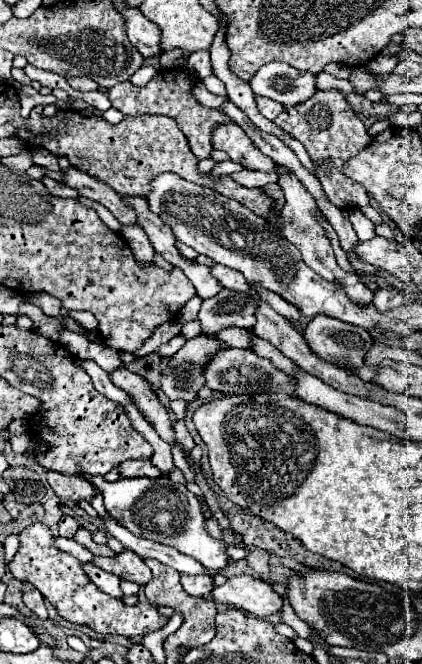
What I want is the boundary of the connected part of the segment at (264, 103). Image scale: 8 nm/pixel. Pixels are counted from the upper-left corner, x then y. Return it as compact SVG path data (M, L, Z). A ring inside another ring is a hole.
M256 96L256 105L258 111L260 111L266 119L270 119L270 121L275 119L276 115L282 111L282 105L280 105L280 103L276 103L276 101L268 97Z

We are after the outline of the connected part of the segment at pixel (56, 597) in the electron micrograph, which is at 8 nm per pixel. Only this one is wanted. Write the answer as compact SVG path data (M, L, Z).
M44 523L28 525L20 535L20 549L14 561L8 565L12 575L20 581L30 581L58 611L60 617L74 625L86 625L100 635L124 635L136 637L162 629L168 623L168 617L158 613L158 607L152 603L126 605L122 599L104 595L82 571L82 563L56 549L54 535Z

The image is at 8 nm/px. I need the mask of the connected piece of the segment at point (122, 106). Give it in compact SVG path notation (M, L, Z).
M166 69L160 71L148 85L136 87L130 81L120 83L108 91L108 97L112 101L112 107L116 107L122 115L134 117L134 115L168 115L172 117L182 133L186 135L192 153L198 159L208 159L212 155L212 145L210 145L210 133L218 123L228 123L230 119L222 115L218 109L206 109L202 107L194 97L192 97L192 87L194 87L194 77L182 69Z

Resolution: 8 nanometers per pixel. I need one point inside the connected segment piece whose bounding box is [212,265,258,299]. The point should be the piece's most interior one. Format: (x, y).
(230, 279)

